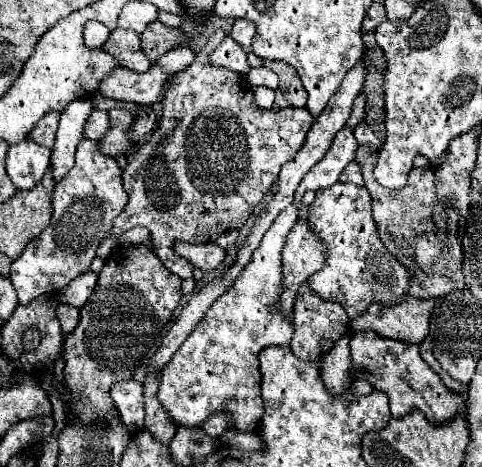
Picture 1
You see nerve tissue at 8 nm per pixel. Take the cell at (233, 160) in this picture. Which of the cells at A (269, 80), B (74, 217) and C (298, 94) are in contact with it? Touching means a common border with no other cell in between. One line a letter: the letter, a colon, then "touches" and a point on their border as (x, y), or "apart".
A: touches (248, 81)
B: touches (117, 214)
C: touches (296, 106)

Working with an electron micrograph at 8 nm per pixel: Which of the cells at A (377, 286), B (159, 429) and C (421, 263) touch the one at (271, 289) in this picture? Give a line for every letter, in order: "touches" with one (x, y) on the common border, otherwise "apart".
A: touches (327, 186)
B: touches (161, 404)
C: touches (355, 151)

